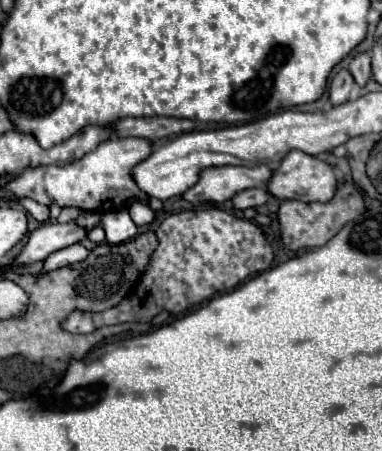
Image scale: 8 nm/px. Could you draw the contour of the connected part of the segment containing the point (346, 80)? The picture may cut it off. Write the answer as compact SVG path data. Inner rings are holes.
M348 69L338 71L336 77L334 77L334 81L332 81L332 85L330 85L330 101L332 101L334 105L340 105L340 103L348 101L354 85L356 85L356 81L354 81L354 77L350 75Z

